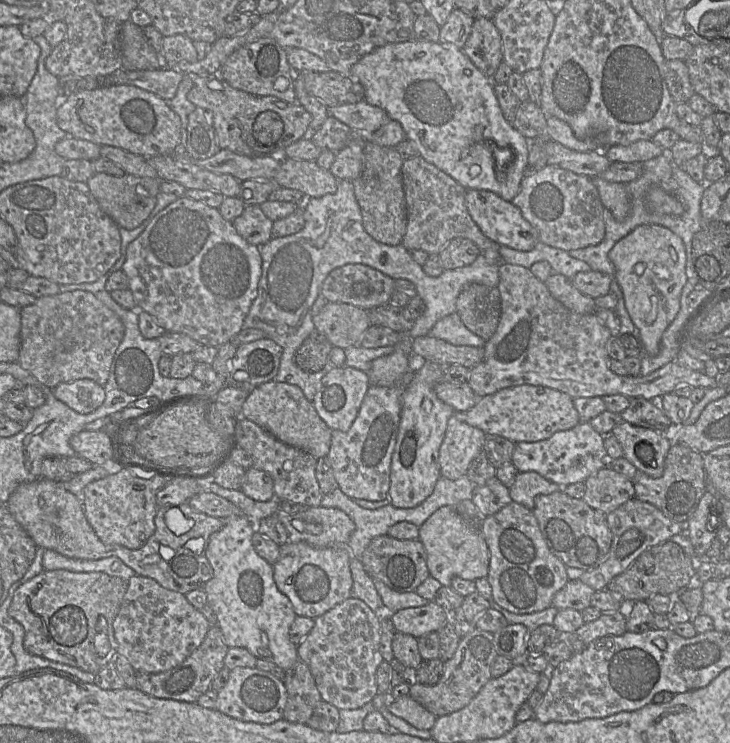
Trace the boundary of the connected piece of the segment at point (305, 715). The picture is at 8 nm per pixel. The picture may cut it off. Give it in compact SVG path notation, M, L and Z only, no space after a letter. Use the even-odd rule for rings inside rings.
M298 659L291 668L285 671L284 684L287 689L284 719L306 724L322 700L307 664Z

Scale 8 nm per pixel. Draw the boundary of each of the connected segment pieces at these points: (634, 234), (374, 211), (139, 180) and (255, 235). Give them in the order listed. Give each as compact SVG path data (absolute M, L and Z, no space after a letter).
M641 225L619 240L609 252L625 307L639 330L642 353L656 356L661 337L680 310L680 296L687 282L686 250L682 239L661 225Z
M363 136L362 152L362 169L352 182L363 227L374 240L386 245L398 245L406 233L406 204L402 182L404 160L395 148L378 145L368 136Z
M95 173L88 181L89 189L98 202L101 210L118 226L133 230L141 225L151 214L160 192L160 178L138 177L131 174L113 176L106 173Z
M246 205L242 214L231 222L240 236L248 243L261 246L272 238L273 221L269 219L261 210L259 205Z

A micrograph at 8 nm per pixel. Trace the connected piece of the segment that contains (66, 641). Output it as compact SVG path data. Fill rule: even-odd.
M43 570L15 590L8 614L23 627L28 653L95 675L118 655L113 621L127 584L103 572Z

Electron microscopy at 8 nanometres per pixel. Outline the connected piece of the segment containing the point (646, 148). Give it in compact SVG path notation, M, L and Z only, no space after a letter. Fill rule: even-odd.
M642 140L630 145L616 145L604 150L604 155L613 162L644 163L667 151L652 140Z

